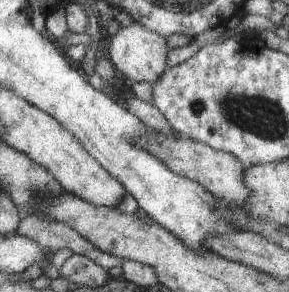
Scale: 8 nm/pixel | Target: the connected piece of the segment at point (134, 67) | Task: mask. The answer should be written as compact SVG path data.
M133 23L122 27L115 36L109 38L107 45L108 56L113 66L128 78L130 82L152 82L160 80L161 75L168 70L166 58L168 58L168 42L163 35L149 30L142 24Z

